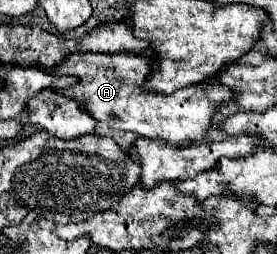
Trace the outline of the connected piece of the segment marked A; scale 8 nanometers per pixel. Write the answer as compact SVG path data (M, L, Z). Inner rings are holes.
M73 53L73 55L67 55L67 59L63 59L63 63L53 67L51 73L55 73L55 75L77 75L79 77L79 83L75 83L75 87L63 89L63 95L67 95L69 99L75 99L77 103L83 103L83 107L87 107L87 113L95 121L107 123L113 129L133 131L141 137L163 139L169 145L187 145L187 143L199 141L209 131L209 121L217 113L219 105L229 101L233 97L233 93L227 87L213 85L213 83L189 85L189 87L179 89L171 95L149 93L143 89L143 81L153 67L155 67L155 63L149 57L145 57L145 53Z

